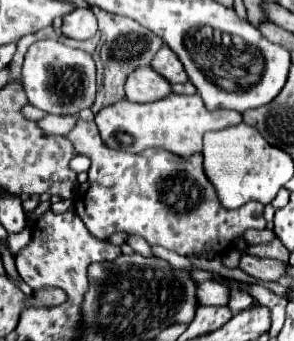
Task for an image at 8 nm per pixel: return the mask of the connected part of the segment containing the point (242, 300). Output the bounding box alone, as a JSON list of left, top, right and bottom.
[227,289,253,313]

